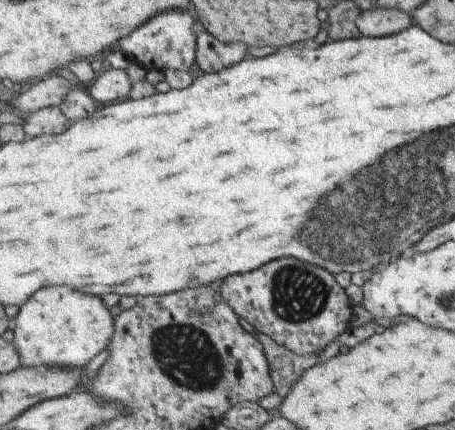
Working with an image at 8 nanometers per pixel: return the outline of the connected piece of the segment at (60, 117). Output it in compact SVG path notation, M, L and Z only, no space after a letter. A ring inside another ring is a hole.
M48 107L24 115L24 121L23 127L28 138L38 138L42 134L62 134L72 126L72 121L61 107Z

